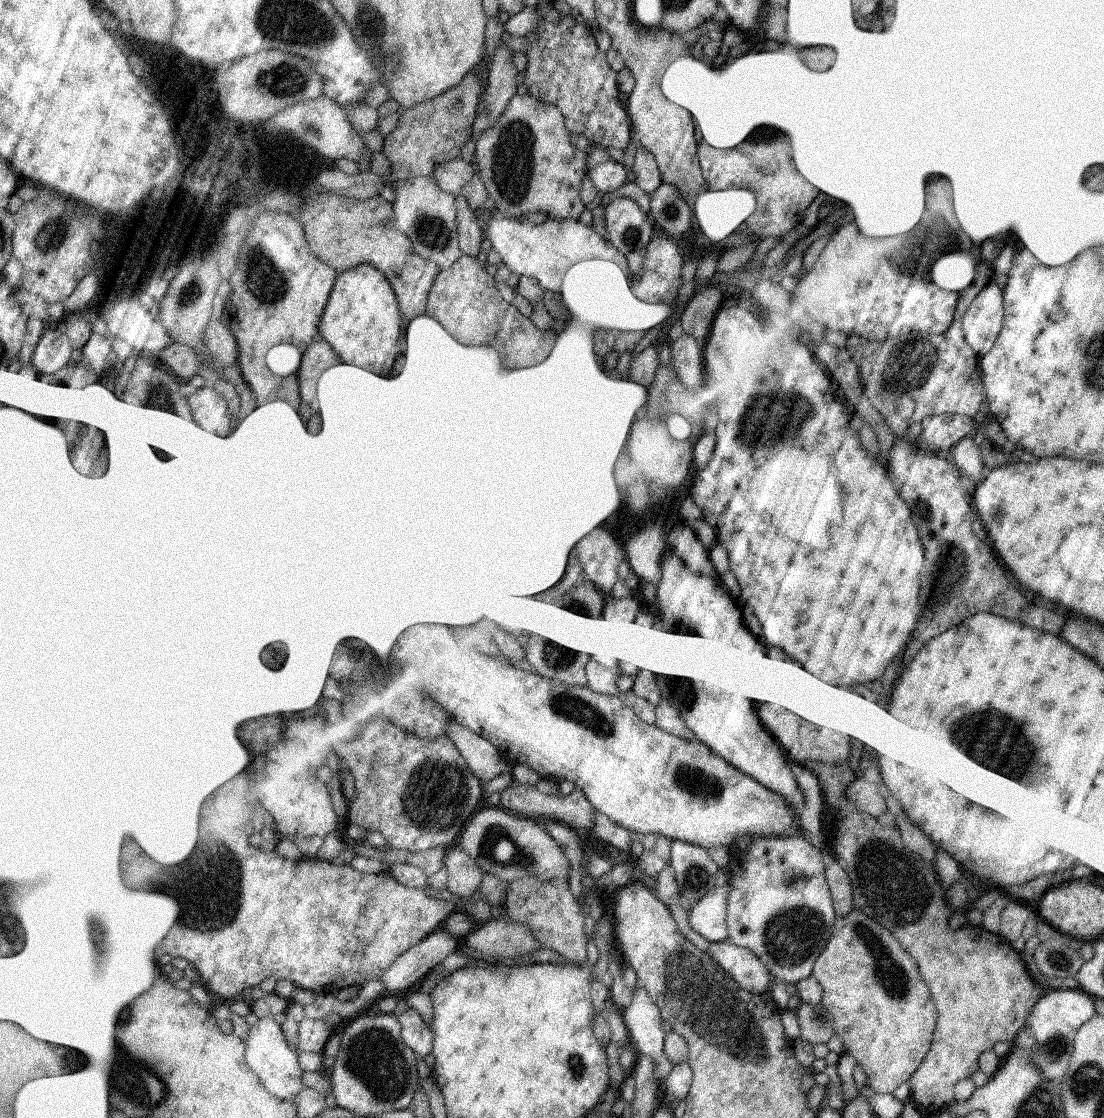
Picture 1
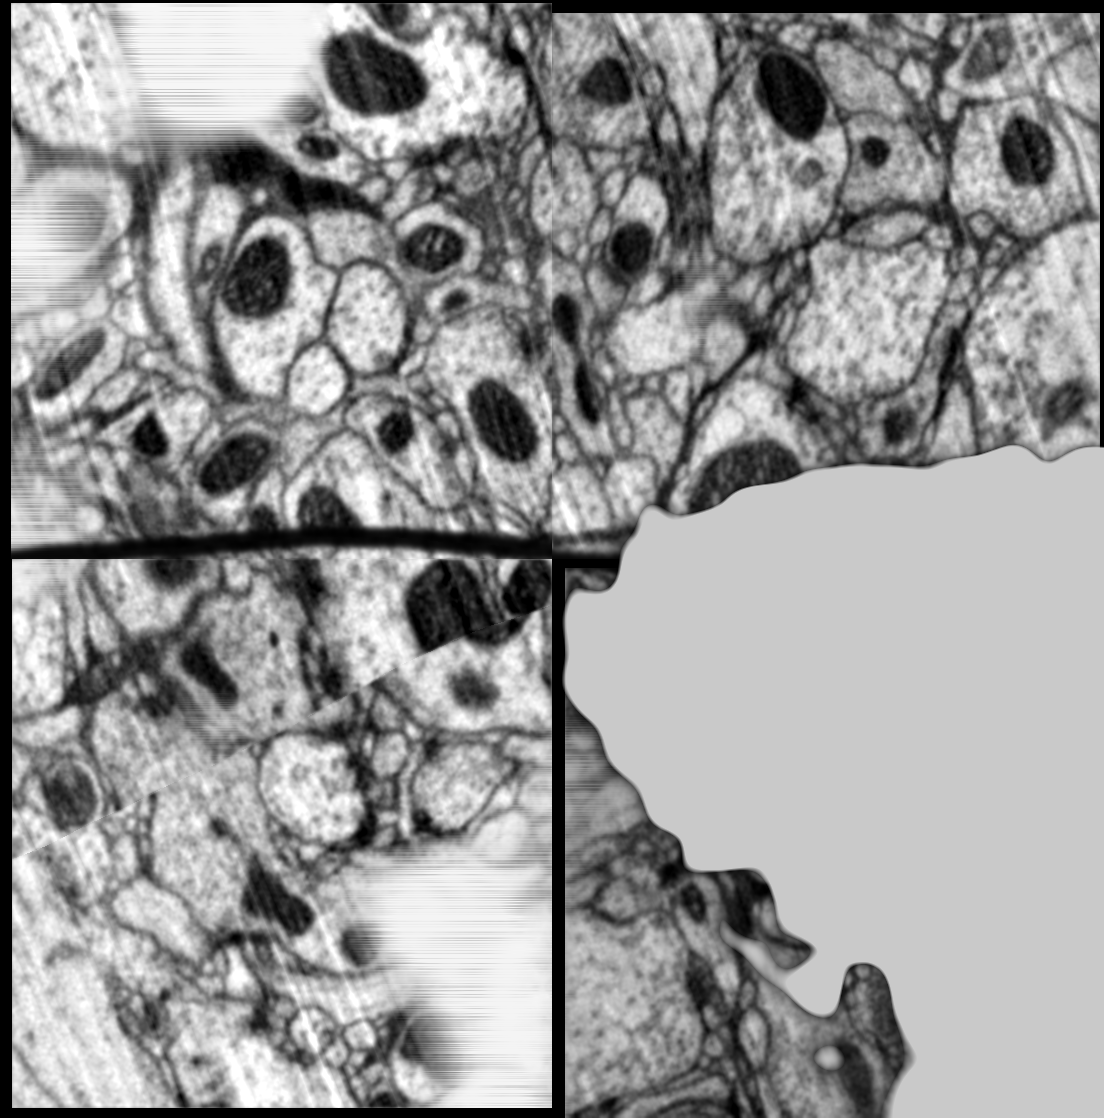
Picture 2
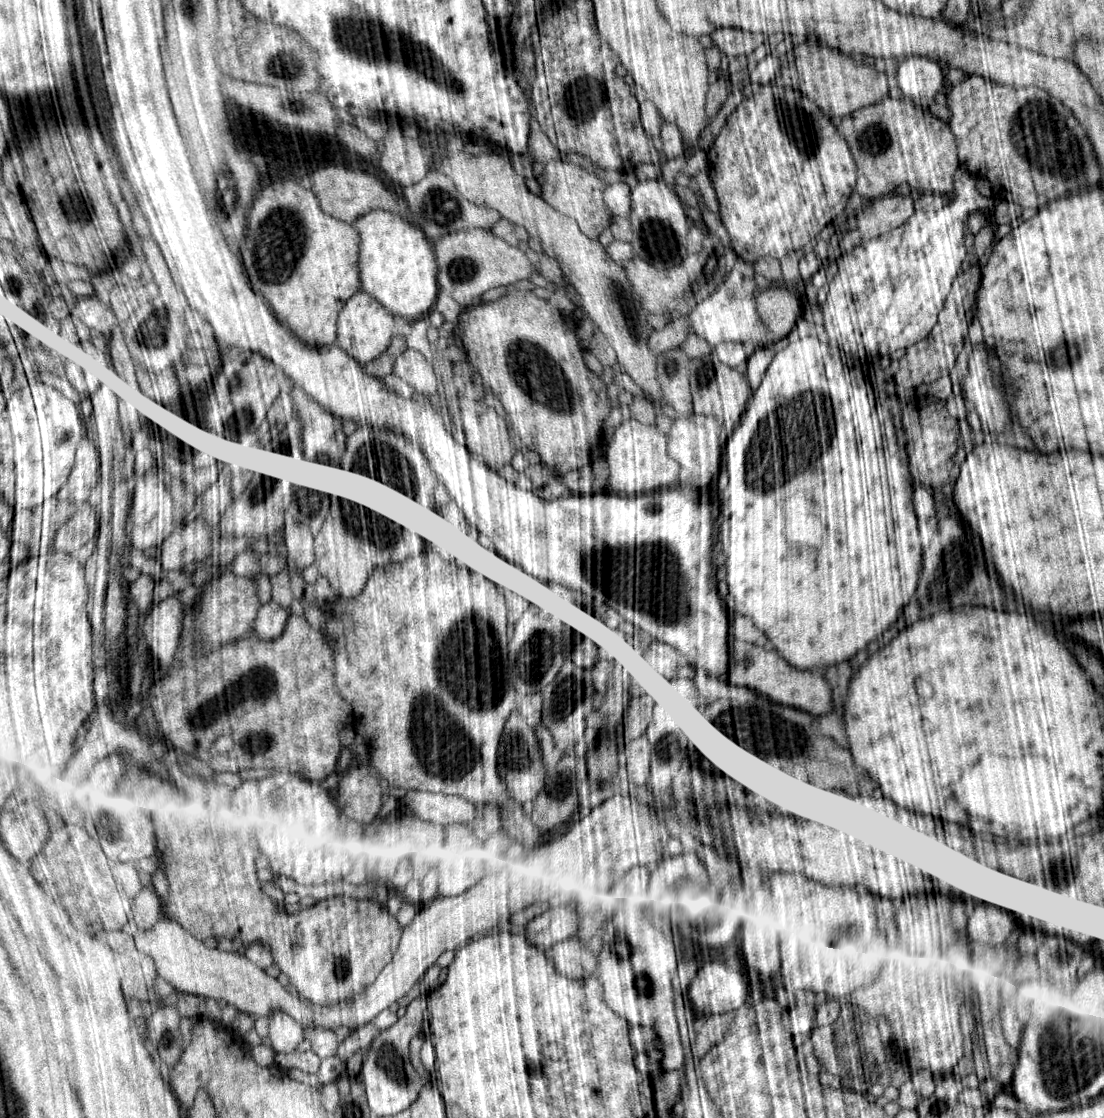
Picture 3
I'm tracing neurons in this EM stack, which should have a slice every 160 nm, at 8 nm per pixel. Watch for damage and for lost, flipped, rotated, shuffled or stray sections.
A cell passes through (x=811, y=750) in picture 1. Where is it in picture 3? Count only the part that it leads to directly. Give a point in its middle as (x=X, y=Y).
(x=761, y=669)

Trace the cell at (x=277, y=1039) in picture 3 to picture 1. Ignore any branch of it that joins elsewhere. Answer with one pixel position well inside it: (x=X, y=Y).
(x=278, y=1065)

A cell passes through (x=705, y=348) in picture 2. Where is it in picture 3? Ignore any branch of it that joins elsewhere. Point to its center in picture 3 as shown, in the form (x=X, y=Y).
(x=779, y=311)

